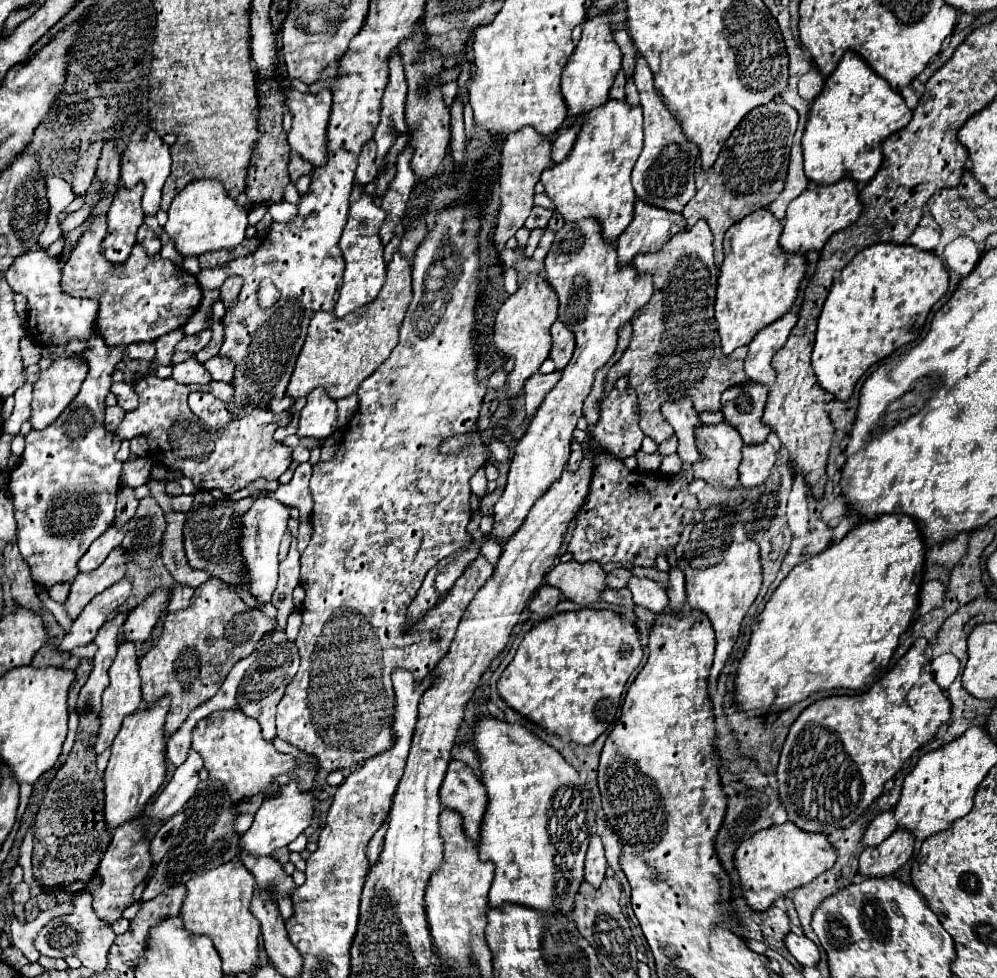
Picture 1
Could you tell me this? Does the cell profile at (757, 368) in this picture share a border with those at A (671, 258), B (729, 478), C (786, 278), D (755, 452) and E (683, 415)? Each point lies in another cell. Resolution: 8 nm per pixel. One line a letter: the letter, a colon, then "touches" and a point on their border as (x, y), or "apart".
A: touches (743, 364)
B: apart
C: touches (767, 326)
D: apart
E: apart

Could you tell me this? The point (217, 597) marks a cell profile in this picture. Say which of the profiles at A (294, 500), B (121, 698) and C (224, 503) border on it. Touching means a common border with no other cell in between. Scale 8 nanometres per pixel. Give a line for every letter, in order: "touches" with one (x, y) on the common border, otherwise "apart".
A: apart
B: touches (140, 681)
C: touches (220, 580)

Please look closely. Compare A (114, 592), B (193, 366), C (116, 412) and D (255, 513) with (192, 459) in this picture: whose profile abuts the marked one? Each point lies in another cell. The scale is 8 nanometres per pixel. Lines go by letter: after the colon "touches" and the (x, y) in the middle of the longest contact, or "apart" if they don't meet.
A: apart
B: touches (189, 384)
C: touches (120, 422)
D: apart

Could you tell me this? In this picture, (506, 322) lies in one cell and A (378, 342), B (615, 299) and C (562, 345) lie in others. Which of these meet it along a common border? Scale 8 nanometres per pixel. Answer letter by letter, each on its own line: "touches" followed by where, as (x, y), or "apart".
A: apart
B: touches (554, 292)
C: touches (551, 337)

